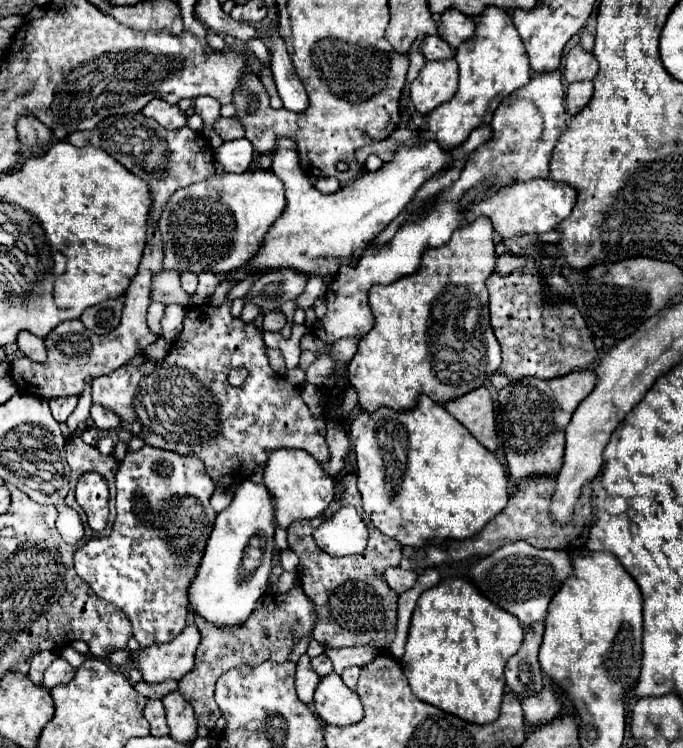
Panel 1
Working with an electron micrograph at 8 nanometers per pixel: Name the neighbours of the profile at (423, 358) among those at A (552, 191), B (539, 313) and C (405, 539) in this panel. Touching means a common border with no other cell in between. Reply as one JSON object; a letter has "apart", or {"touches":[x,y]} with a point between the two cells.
{"A":{"touches":[489,221]},"B":{"touches":[489,314]},"C":{"touches":[403,410]}}

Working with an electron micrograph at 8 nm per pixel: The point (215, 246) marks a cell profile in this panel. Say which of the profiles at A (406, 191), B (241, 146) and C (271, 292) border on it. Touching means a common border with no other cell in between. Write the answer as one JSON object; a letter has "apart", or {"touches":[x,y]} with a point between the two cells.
{"A":{"touches":[269,226]},"B":{"touches":[235,172]},"C":"apart"}

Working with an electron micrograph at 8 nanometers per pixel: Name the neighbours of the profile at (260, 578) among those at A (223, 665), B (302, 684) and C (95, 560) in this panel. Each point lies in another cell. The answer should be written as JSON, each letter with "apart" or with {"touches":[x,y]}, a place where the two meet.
{"A":{"touches":[229,626]},"B":"apart","C":{"touches":[198,566]}}

